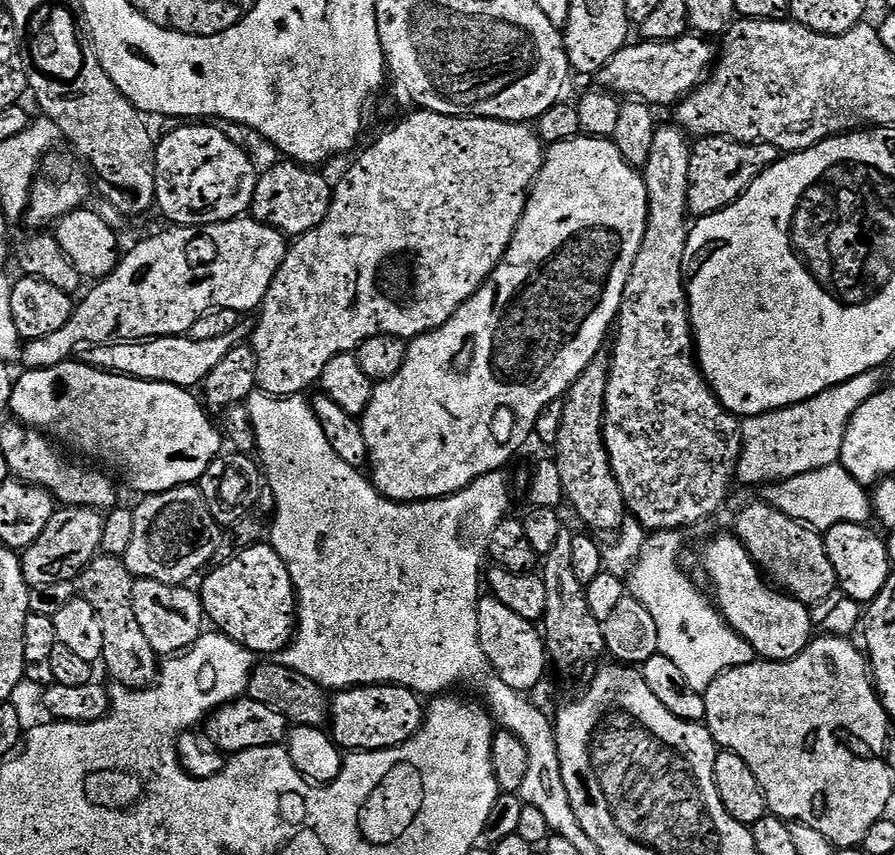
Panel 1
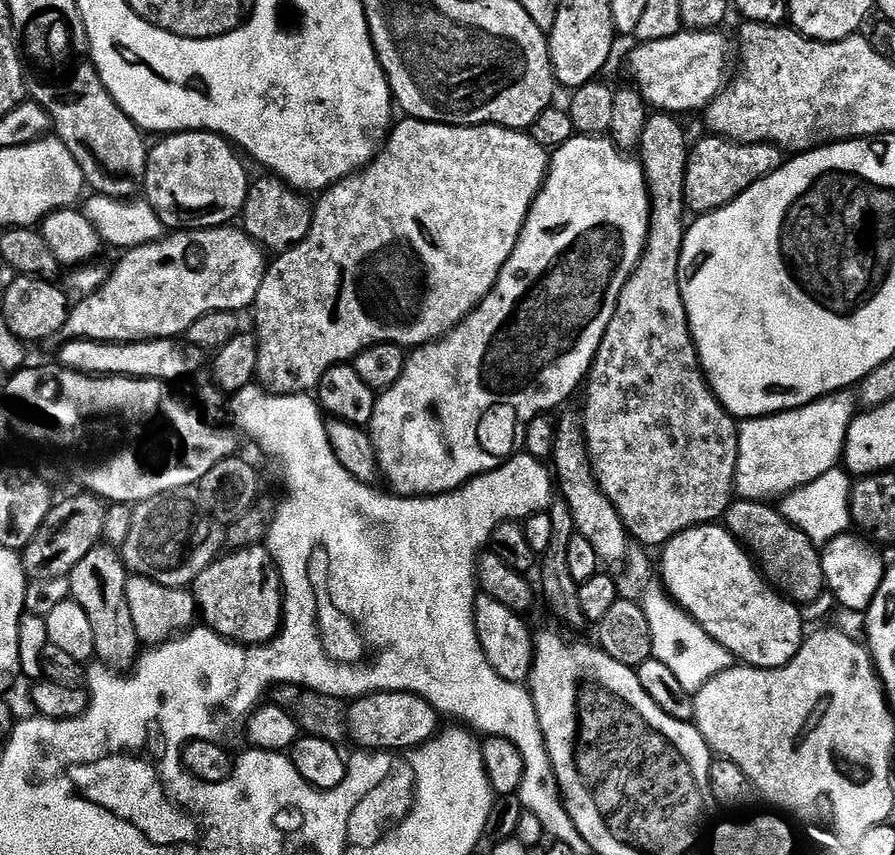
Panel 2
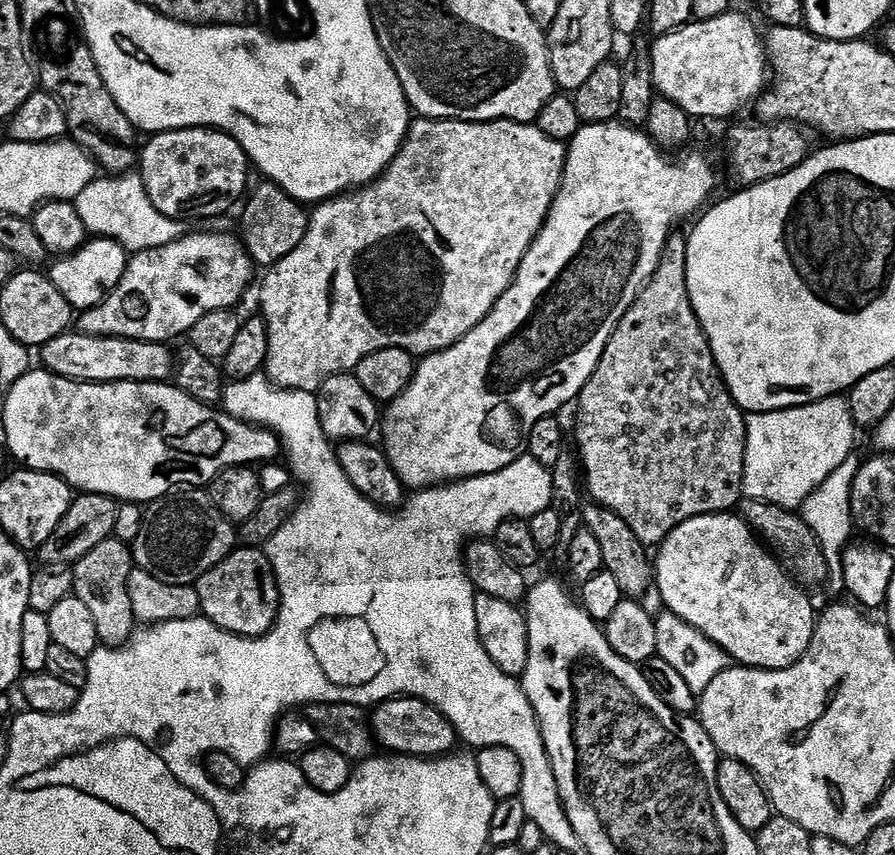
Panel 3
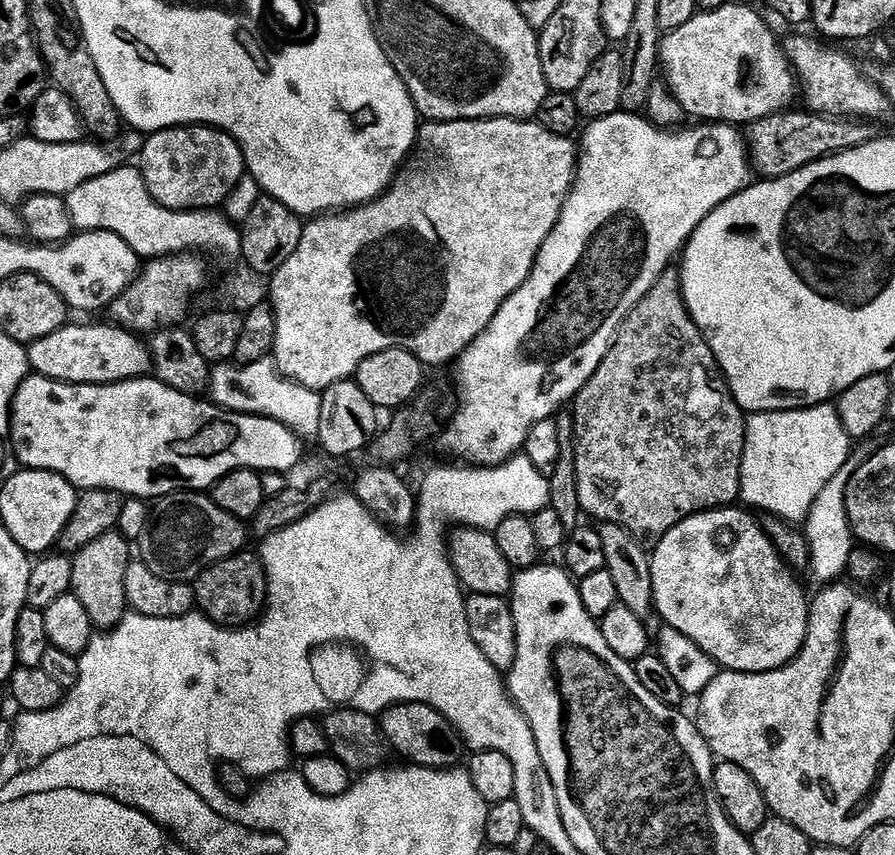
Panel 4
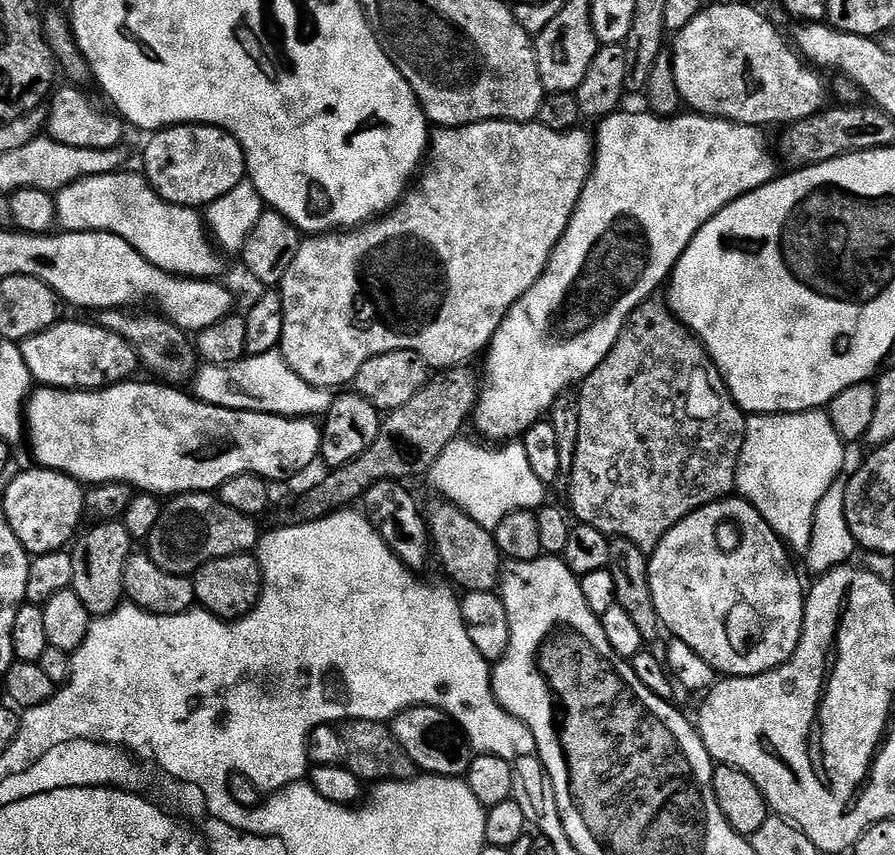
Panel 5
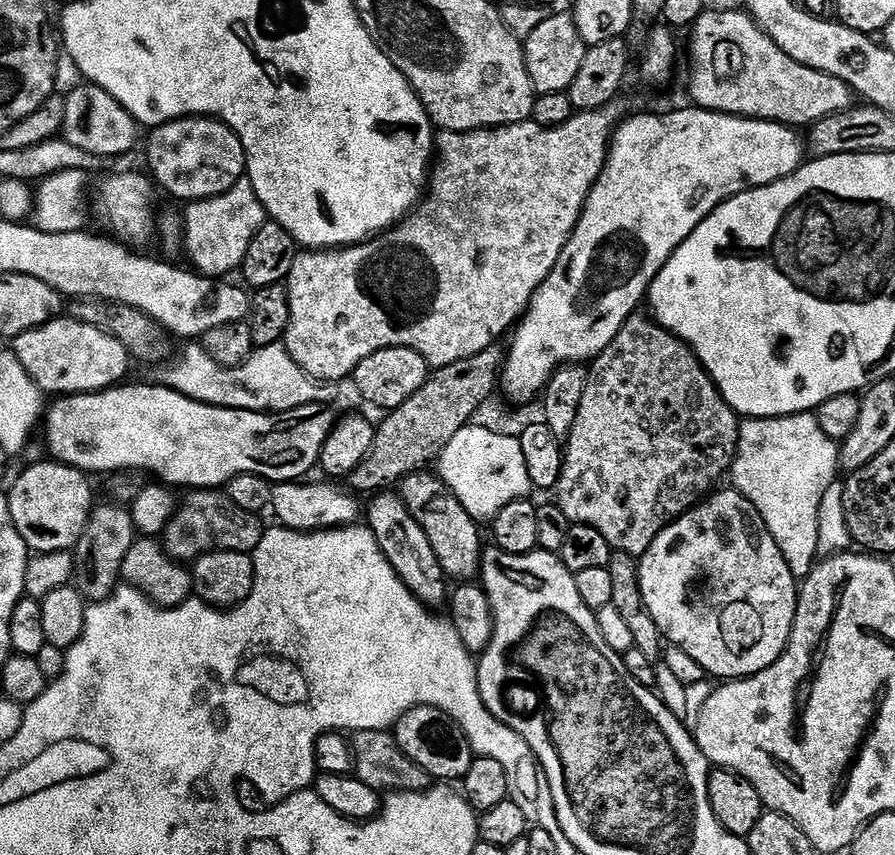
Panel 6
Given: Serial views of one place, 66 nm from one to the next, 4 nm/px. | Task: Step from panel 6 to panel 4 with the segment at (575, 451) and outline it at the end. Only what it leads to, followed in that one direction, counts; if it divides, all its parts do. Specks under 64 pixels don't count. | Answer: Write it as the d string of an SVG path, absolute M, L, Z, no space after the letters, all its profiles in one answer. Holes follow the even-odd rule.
M668 267L654 282L654 286L632 308L632 313L616 333L612 349L602 358L598 370L582 386L574 401L574 415L578 425L577 442L577 486L581 513L593 516L596 522L620 524L639 538L659 538L665 536L678 522L696 512L709 512L712 508L726 508L740 500L740 467L744 457L744 430L746 413L740 403L732 397L724 371L714 358L712 348L704 333L694 322L690 310L684 301L684 287L681 284L681 273L675 267Z

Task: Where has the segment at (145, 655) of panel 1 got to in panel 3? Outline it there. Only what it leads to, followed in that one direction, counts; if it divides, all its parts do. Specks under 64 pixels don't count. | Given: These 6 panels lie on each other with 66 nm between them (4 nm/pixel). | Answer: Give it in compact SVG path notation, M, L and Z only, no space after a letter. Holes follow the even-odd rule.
M109 538L106 542L98 542L98 546L94 546L94 550L90 550L90 554L86 554L86 558L82 558L72 568L74 595L82 602L86 602L91 616L94 617L94 626L98 626L98 638L101 645L110 648L121 647L127 644L132 639L132 633L137 631L138 621L130 606L130 594L128 593L128 583L133 567L131 547L125 541Z

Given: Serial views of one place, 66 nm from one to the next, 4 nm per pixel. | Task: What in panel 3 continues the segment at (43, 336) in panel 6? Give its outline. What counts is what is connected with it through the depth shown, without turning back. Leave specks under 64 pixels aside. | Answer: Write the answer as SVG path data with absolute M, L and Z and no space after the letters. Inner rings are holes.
M69 330L44 344L43 367L62 378L83 380L86 384L117 384L119 380L158 384L167 381L174 372L174 352L168 348L171 347L167 343L155 344L117 336L91 336L79 330Z

